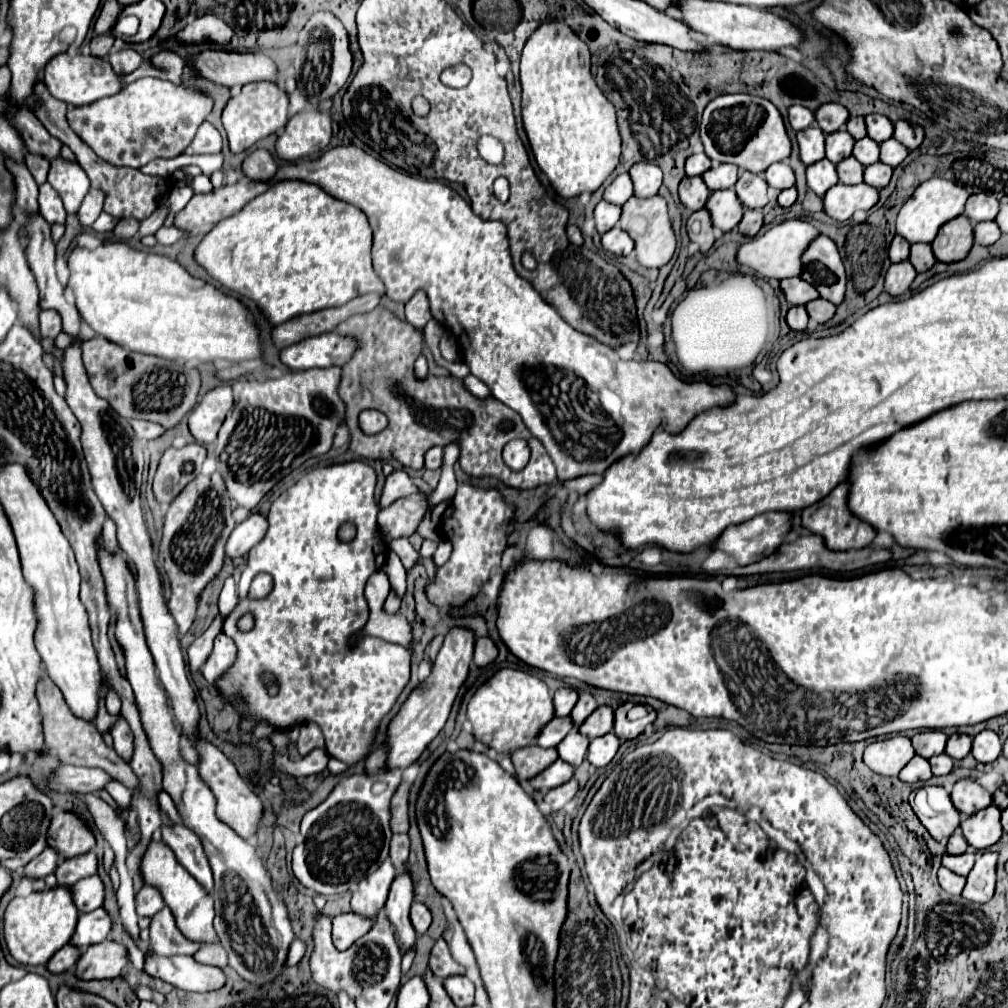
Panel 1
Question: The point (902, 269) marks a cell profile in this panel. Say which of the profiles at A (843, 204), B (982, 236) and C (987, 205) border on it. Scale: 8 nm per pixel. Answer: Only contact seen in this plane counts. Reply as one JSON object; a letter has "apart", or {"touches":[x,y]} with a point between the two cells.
{"A":"apart","B":"apart","C":"apart"}

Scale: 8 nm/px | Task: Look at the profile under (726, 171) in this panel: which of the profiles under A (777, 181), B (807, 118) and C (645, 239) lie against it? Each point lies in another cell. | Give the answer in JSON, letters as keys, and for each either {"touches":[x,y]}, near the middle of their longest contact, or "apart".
{"A":"apart","B":"apart","C":"apart"}

